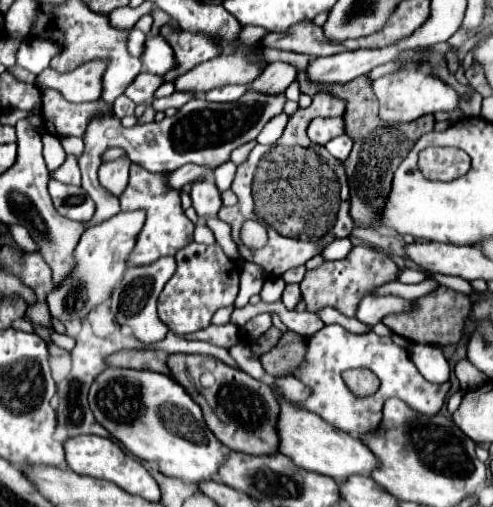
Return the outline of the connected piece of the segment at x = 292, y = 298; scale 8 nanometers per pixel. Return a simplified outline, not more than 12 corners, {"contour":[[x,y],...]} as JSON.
{"contour":[[288,284],[282,302],[288,310],[294,310],[300,302],[298,284]]}

